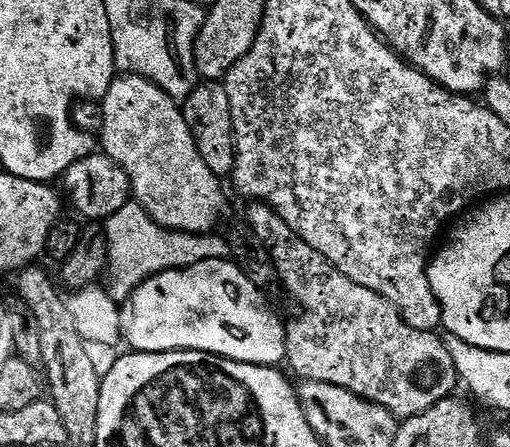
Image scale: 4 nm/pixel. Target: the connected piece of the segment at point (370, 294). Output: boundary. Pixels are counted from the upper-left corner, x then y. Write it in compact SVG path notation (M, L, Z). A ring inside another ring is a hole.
M259 202L253 203L251 207L252 209L248 212L247 227L264 243L269 256L272 257L272 267L278 277L279 283L281 285L284 283L285 290L300 303L300 308L304 311L304 316L298 317L293 324L289 323L286 328L288 333L288 337L286 338L286 346L288 347L286 364L287 367L292 367L300 375L299 379L301 381L313 380L314 382L326 382L330 386L342 386L342 390L350 390L354 394L361 396L363 400L369 400L371 404L377 404L386 410L390 410L390 414L394 414L398 418L421 416L423 412L430 410L438 402L449 399L455 393L452 391L458 388L458 377L456 367L454 366L454 358L450 358L450 350L447 343L443 339L439 340L439 335L436 332L414 330L414 326L410 326L400 317L400 310L386 298L382 298L382 294L374 294L374 290L366 290L366 286L358 286L358 282L346 278L346 274L339 272L329 260L322 258L322 254L318 254L318 250L314 250L302 237L294 234L292 227L273 208L269 208L267 204Z

